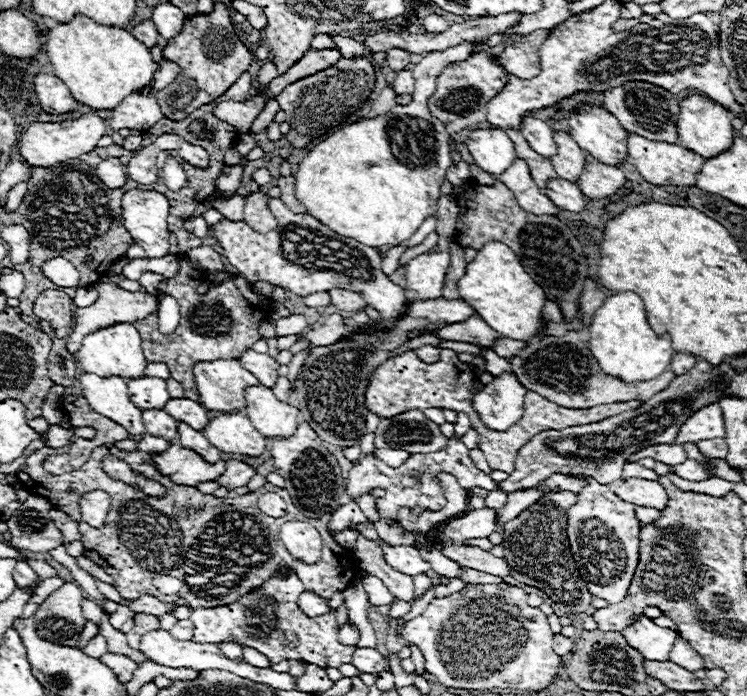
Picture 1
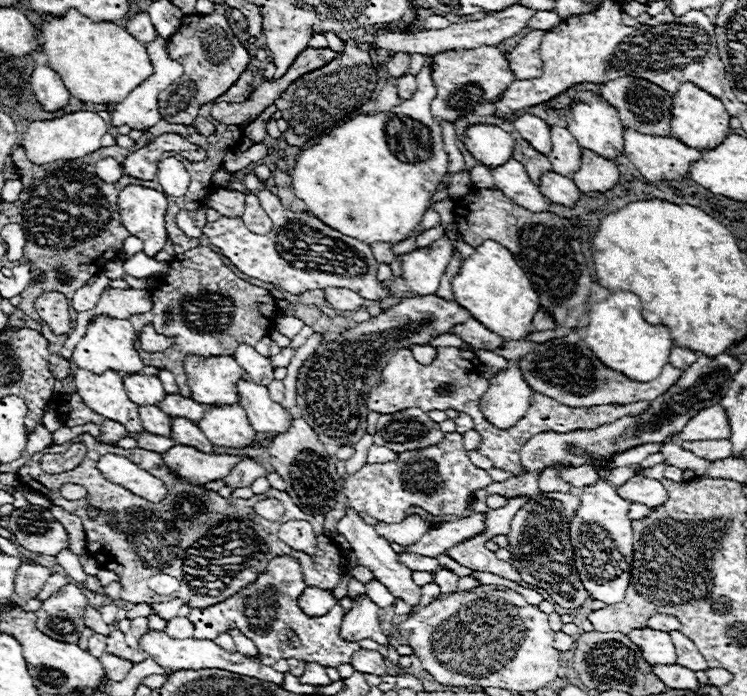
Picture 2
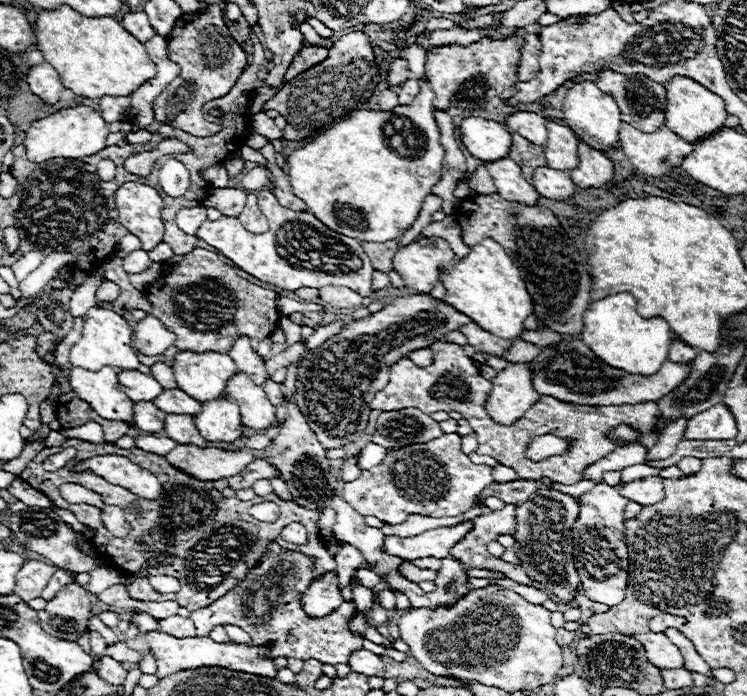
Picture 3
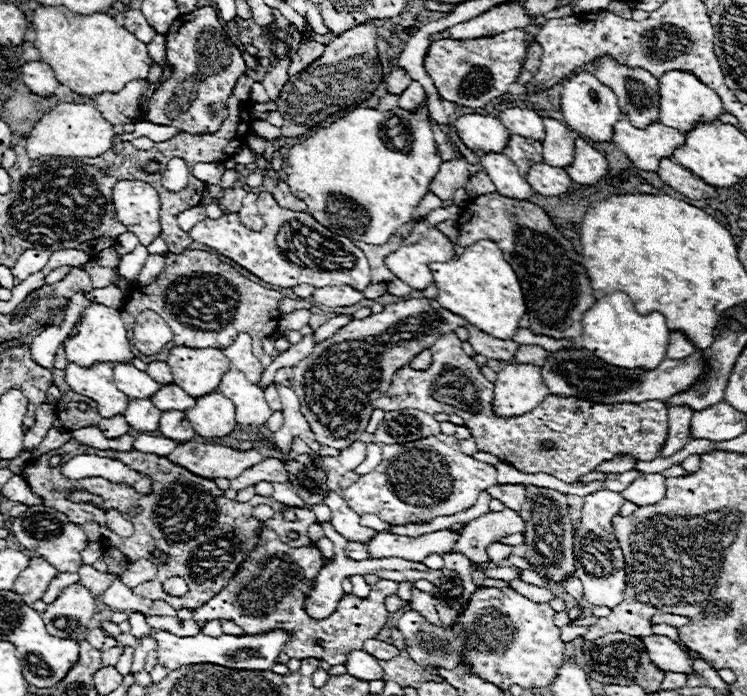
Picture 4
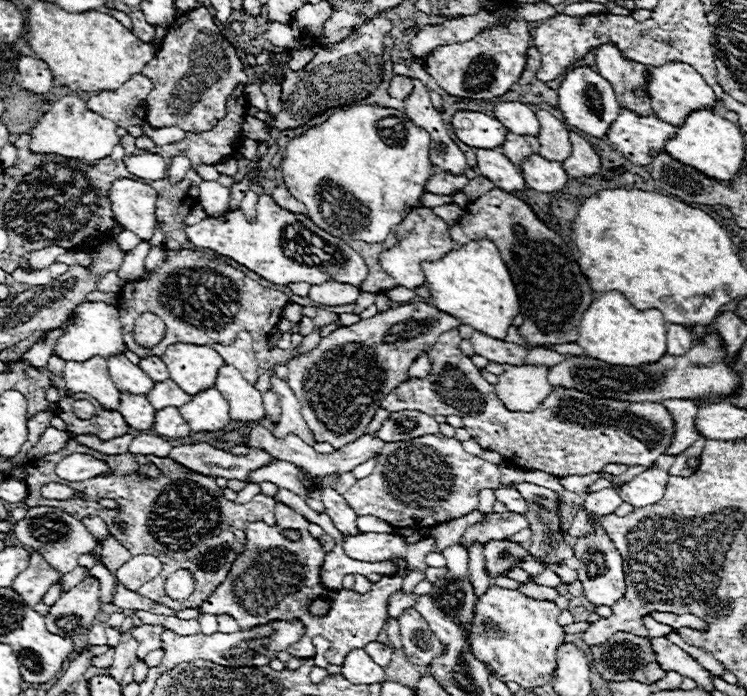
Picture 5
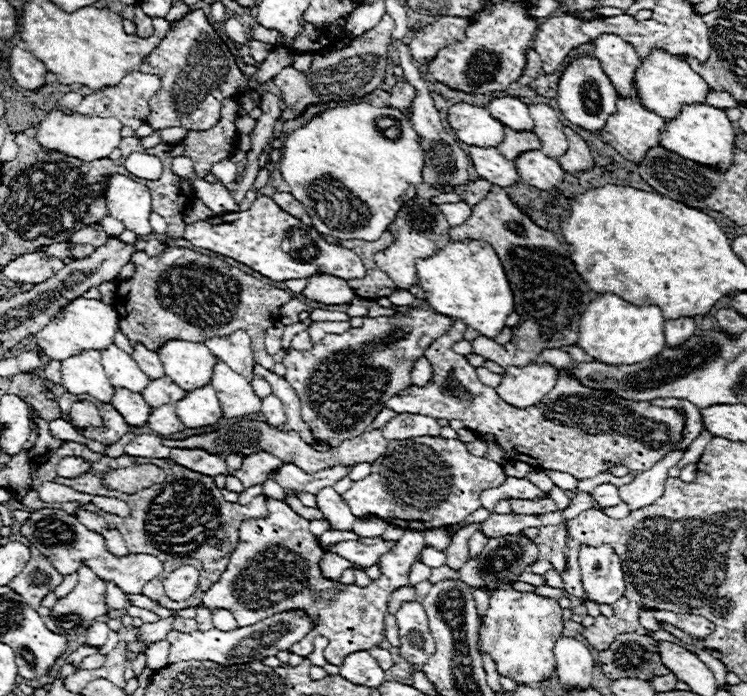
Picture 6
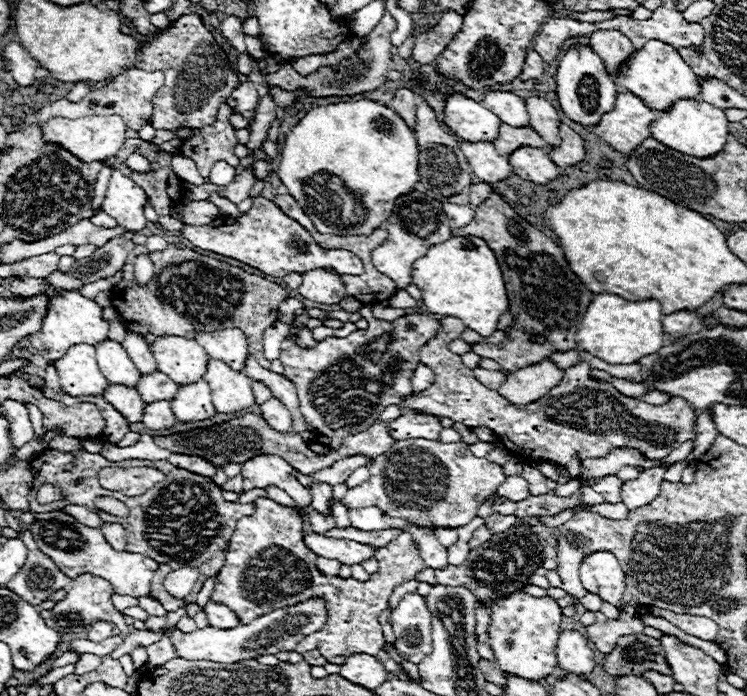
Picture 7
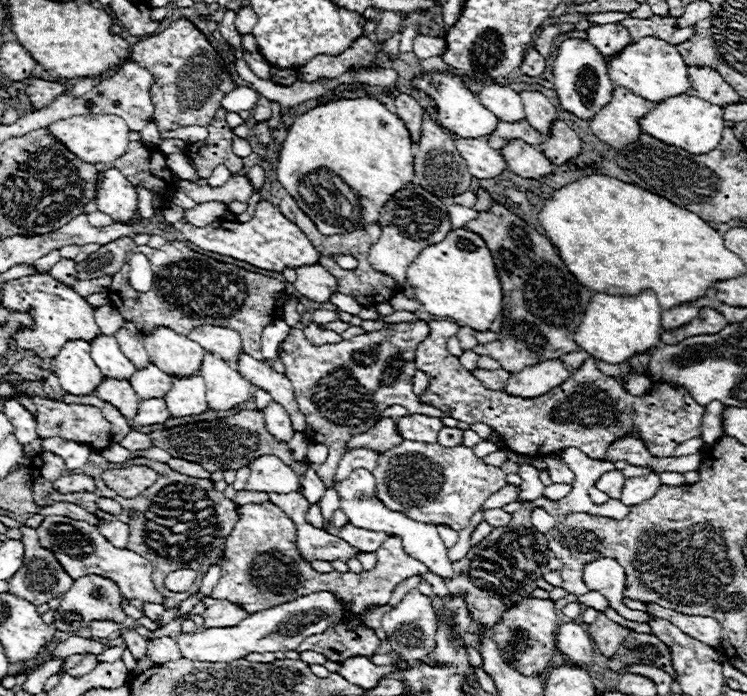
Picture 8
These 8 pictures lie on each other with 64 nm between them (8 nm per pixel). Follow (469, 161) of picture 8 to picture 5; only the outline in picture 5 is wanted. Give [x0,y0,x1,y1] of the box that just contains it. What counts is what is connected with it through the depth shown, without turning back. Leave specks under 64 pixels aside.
[474,148,524,192]

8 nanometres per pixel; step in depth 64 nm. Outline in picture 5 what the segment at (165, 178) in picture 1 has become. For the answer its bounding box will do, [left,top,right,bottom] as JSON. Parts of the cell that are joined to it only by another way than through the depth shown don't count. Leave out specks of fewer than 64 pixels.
[168,156,191,182]

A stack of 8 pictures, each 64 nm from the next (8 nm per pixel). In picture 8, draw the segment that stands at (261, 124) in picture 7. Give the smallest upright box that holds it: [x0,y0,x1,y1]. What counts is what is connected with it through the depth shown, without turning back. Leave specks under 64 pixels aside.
[252,97,272,122]

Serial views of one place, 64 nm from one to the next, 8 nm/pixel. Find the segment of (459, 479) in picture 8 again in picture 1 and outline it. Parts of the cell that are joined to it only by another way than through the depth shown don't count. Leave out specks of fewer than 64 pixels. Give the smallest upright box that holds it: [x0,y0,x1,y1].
[346,436,496,520]

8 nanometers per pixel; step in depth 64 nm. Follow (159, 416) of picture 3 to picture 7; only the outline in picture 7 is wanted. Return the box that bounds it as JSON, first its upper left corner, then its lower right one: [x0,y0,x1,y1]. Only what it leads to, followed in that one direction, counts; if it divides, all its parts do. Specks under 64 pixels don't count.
[102,384,146,422]

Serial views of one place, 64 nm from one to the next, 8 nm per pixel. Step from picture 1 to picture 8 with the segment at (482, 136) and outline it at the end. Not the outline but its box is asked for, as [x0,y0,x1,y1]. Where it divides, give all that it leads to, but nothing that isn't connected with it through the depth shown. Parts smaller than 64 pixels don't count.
[410,72,498,138]

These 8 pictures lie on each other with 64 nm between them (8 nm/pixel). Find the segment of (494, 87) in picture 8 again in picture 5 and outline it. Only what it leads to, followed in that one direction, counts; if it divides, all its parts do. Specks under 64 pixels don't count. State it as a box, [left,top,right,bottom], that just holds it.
[494,102,540,136]

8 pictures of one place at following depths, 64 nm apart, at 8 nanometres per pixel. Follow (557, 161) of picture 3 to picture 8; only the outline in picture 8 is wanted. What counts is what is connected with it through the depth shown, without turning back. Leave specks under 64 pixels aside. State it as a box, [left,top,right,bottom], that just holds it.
[520,90,558,134]

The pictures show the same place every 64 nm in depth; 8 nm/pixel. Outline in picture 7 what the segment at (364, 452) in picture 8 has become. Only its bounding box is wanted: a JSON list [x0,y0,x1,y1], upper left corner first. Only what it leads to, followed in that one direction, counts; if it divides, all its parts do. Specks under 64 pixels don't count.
[294,454,372,486]

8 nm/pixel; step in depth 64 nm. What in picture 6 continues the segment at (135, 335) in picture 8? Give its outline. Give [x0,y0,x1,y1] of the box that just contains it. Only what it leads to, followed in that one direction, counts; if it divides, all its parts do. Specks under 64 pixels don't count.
[132,344,164,378]

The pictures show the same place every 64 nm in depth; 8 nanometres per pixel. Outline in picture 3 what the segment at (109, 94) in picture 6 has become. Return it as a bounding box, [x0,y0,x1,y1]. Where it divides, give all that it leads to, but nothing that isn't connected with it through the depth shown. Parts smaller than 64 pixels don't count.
[98,94,132,124]

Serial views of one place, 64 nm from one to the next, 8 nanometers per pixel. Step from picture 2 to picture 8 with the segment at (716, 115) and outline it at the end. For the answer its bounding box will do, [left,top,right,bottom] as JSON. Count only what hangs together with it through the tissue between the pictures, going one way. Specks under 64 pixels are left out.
[608,36,694,102]

